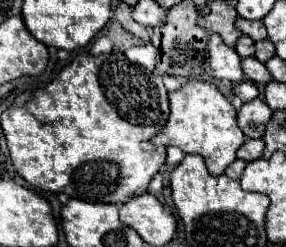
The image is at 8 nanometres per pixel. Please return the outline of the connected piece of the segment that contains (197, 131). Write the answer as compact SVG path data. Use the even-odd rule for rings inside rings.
M187 82L183 88L169 94L169 106L169 120L161 134L157 134L151 142L177 146L185 154L201 154L205 158L207 170L213 176L221 176L225 168L235 160L235 152L245 142L245 134L237 124L237 112L233 104L211 82Z

